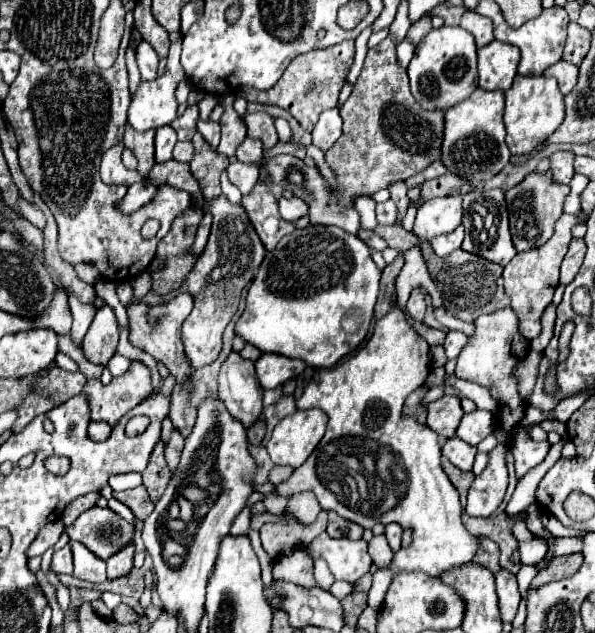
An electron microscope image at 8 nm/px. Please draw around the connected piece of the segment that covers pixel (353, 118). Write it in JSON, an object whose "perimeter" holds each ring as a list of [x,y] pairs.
{"perimeter":[[[387,36],[379,46],[371,48],[367,52],[361,76],[347,98],[347,102],[341,106],[341,118],[343,118],[343,134],[341,138],[325,152],[325,160],[331,166],[331,170],[337,176],[339,190],[345,198],[339,198],[345,206],[351,204],[353,196],[373,194],[381,188],[387,188],[391,182],[407,180],[419,172],[423,172],[431,162],[441,160],[441,144],[443,144],[443,112],[441,110],[425,110],[417,104],[409,90],[409,78],[407,70],[399,66],[397,54],[395,54],[395,40],[393,36]]]}

